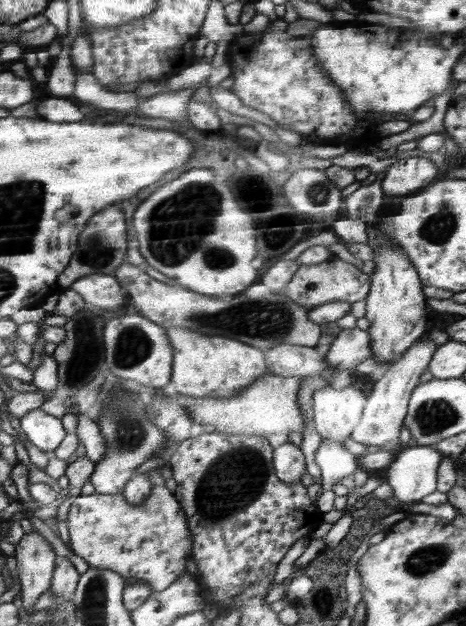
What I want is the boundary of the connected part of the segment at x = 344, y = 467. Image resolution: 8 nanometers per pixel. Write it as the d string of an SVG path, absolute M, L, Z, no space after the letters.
M322 439L315 453L315 463L319 465L323 478L323 493L319 497L318 507L324 514L334 510L333 501L336 495L333 485L350 476L358 467L358 457L348 452L342 443L343 441Z

